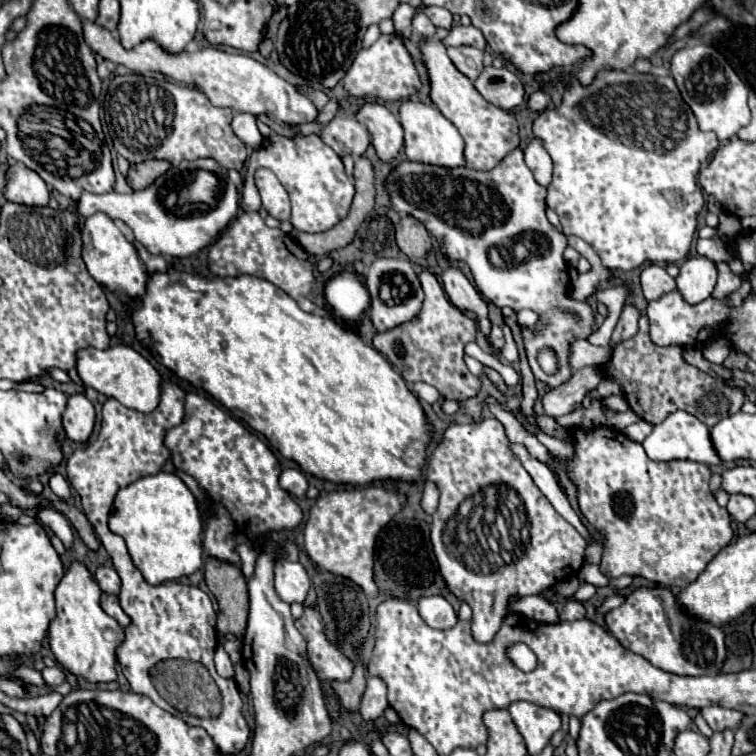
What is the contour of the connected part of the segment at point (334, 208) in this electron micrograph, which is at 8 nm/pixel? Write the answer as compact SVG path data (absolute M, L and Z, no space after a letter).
M271 135L269 141L263 141L249 157L245 179L243 179L243 191L241 191L241 209L243 211L259 211L261 209L261 197L253 181L253 173L259 167L269 167L275 177L285 187L289 199L291 199L291 225L297 231L305 233L321 233L337 225L341 219L347 217L355 187L353 179L345 177L345 169L337 153L329 149L317 135L307 135L299 139L287 139L281 135Z

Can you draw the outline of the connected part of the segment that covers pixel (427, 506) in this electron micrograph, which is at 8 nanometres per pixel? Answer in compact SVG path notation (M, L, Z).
M427 481L425 483L425 489L423 489L423 499L421 499L421 507L427 515L433 515L435 509L437 509L437 501L439 501L439 493L437 493L437 487Z

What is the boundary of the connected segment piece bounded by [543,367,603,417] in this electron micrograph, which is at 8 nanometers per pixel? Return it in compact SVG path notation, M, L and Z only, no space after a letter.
M583 367L575 371L565 385L547 391L547 395L543 397L545 413L551 417L561 417L575 411L583 403L583 399L597 389L601 379L603 375L597 367Z

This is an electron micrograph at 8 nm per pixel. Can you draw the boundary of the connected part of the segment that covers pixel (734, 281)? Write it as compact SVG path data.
M721 263L719 265L719 277L717 277L717 285L713 289L713 297L715 299L723 299L727 297L729 293L733 293L737 287L741 285L741 277L739 275L733 275L731 269L727 267L727 263Z

